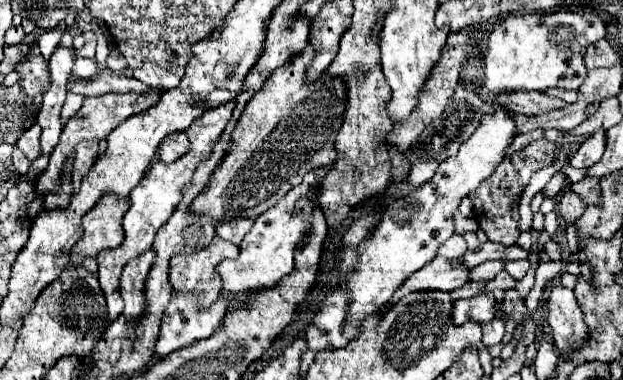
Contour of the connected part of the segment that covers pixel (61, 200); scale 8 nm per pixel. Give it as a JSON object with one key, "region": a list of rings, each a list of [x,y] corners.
{"region":[[[63,175],[63,185],[59,193],[49,193],[43,199],[43,209],[57,209],[57,207],[67,207],[71,199],[71,179],[67,175]]]}

